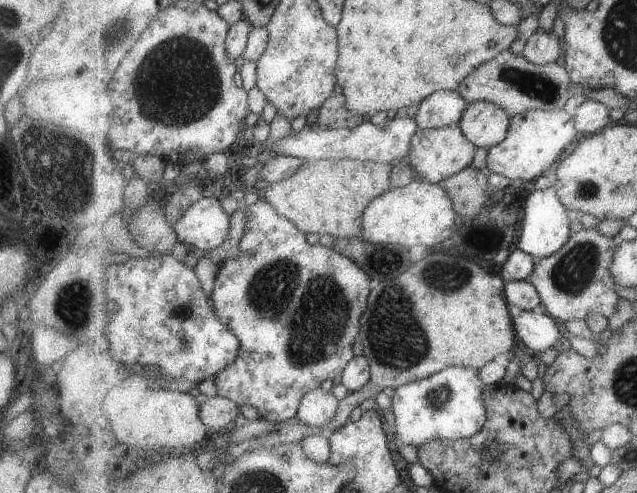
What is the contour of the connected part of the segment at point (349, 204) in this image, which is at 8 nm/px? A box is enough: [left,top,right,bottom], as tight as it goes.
[259,156,392,238]

